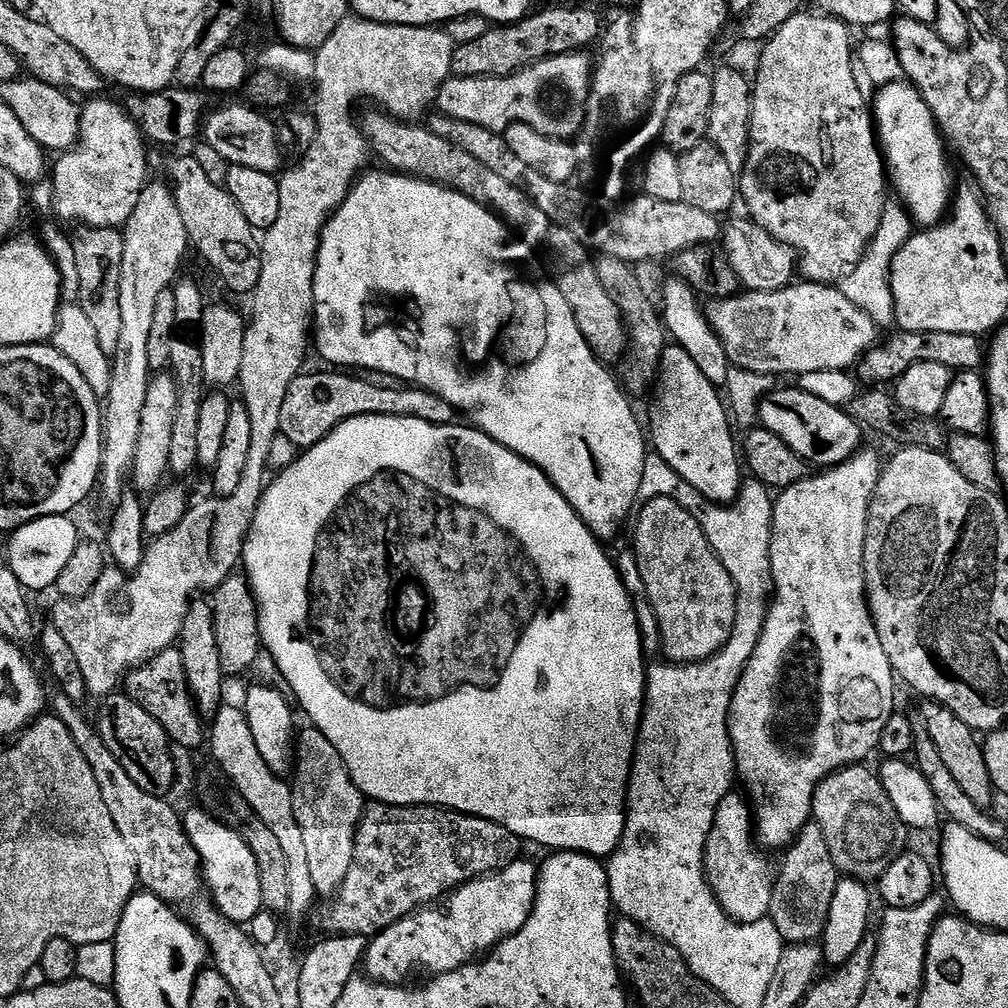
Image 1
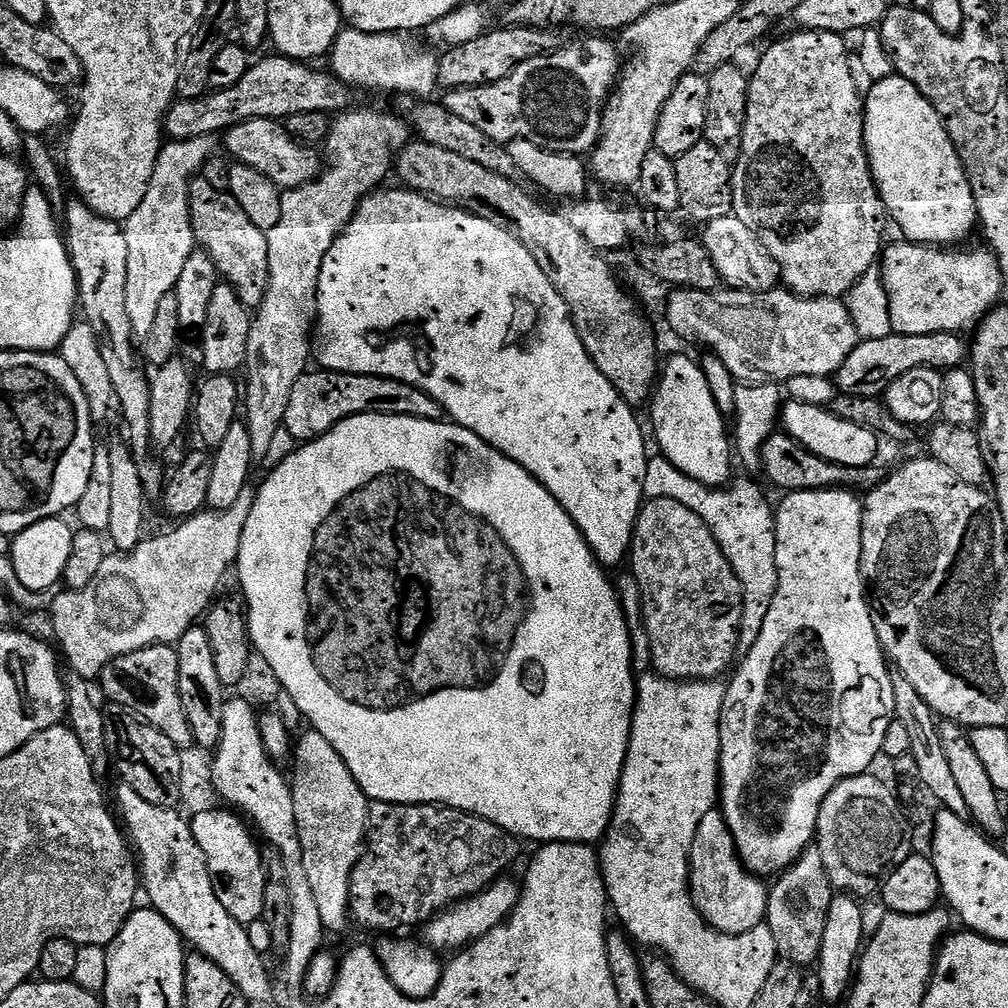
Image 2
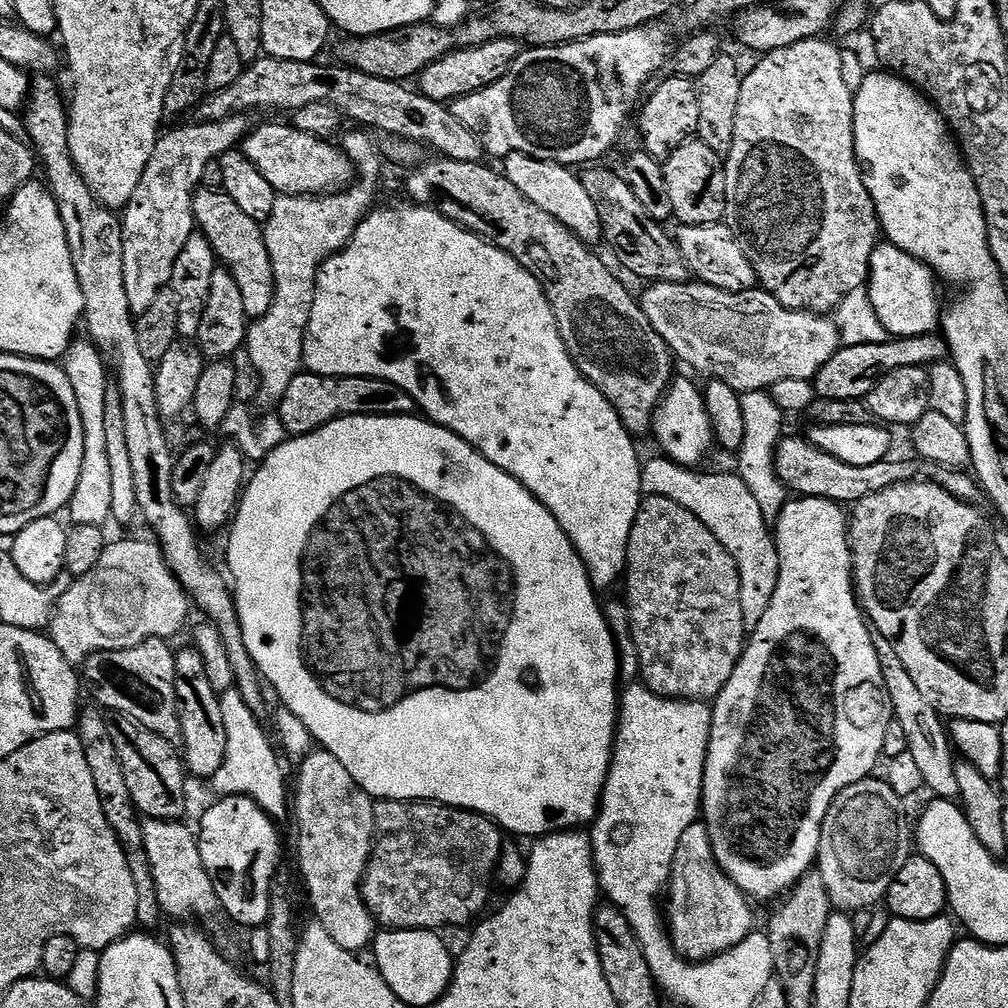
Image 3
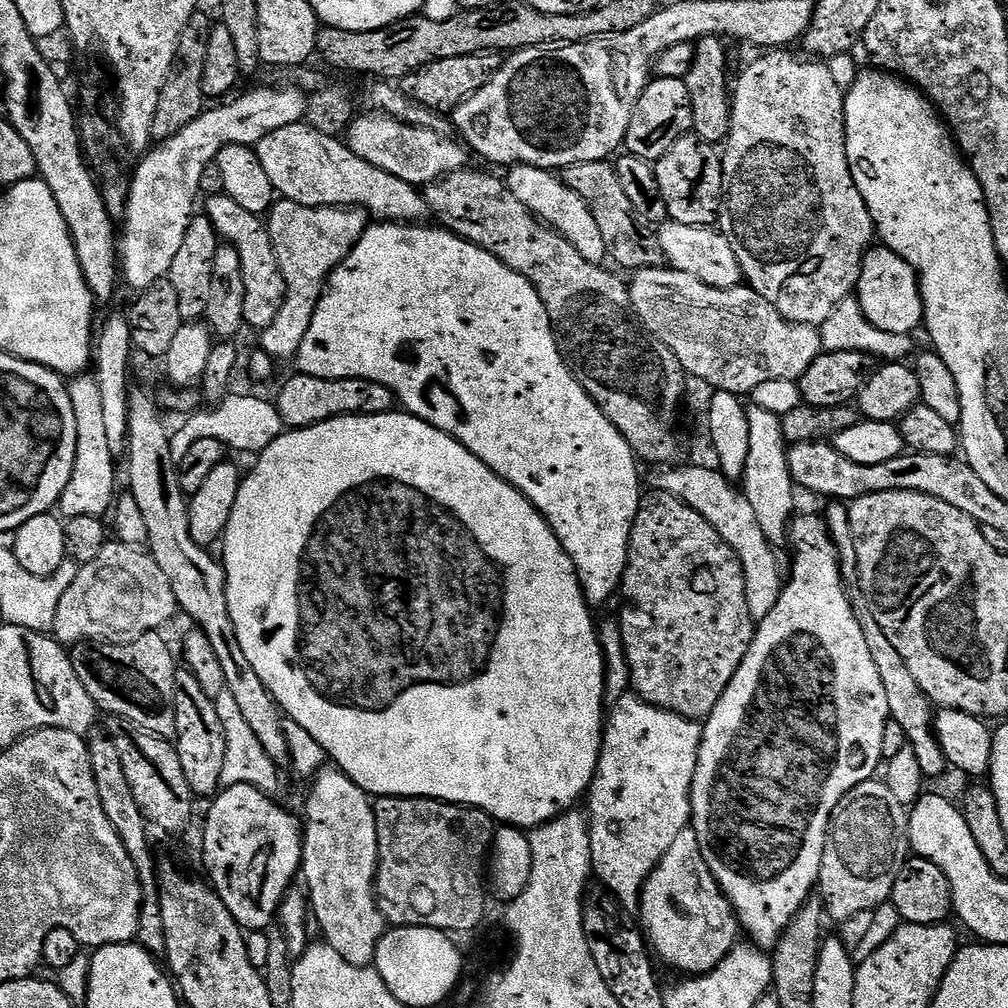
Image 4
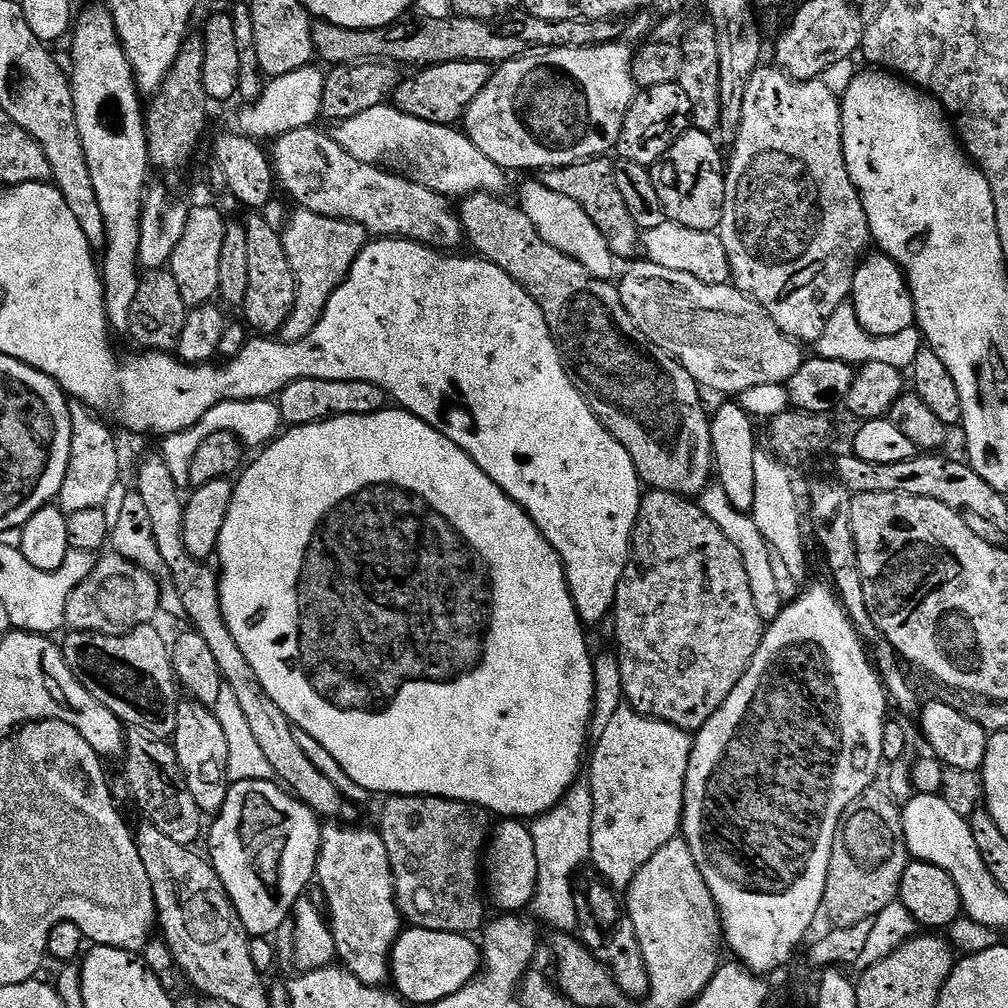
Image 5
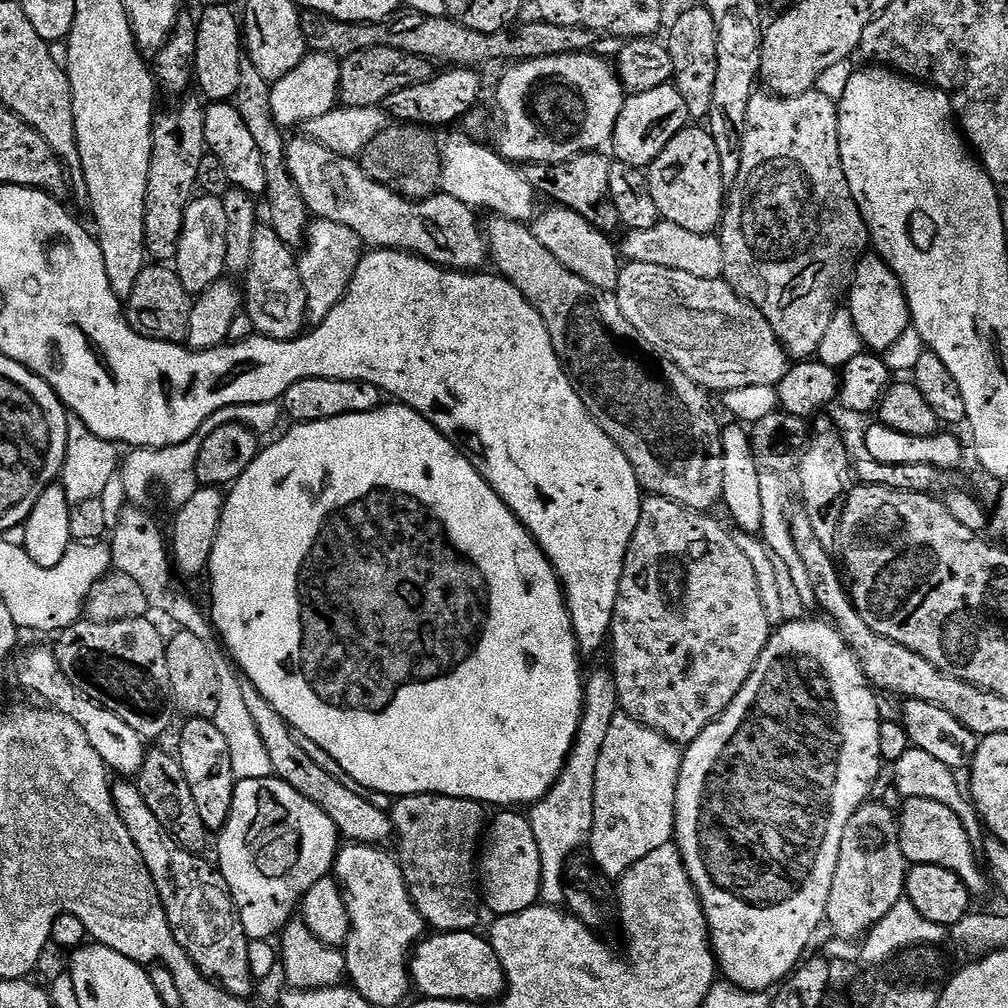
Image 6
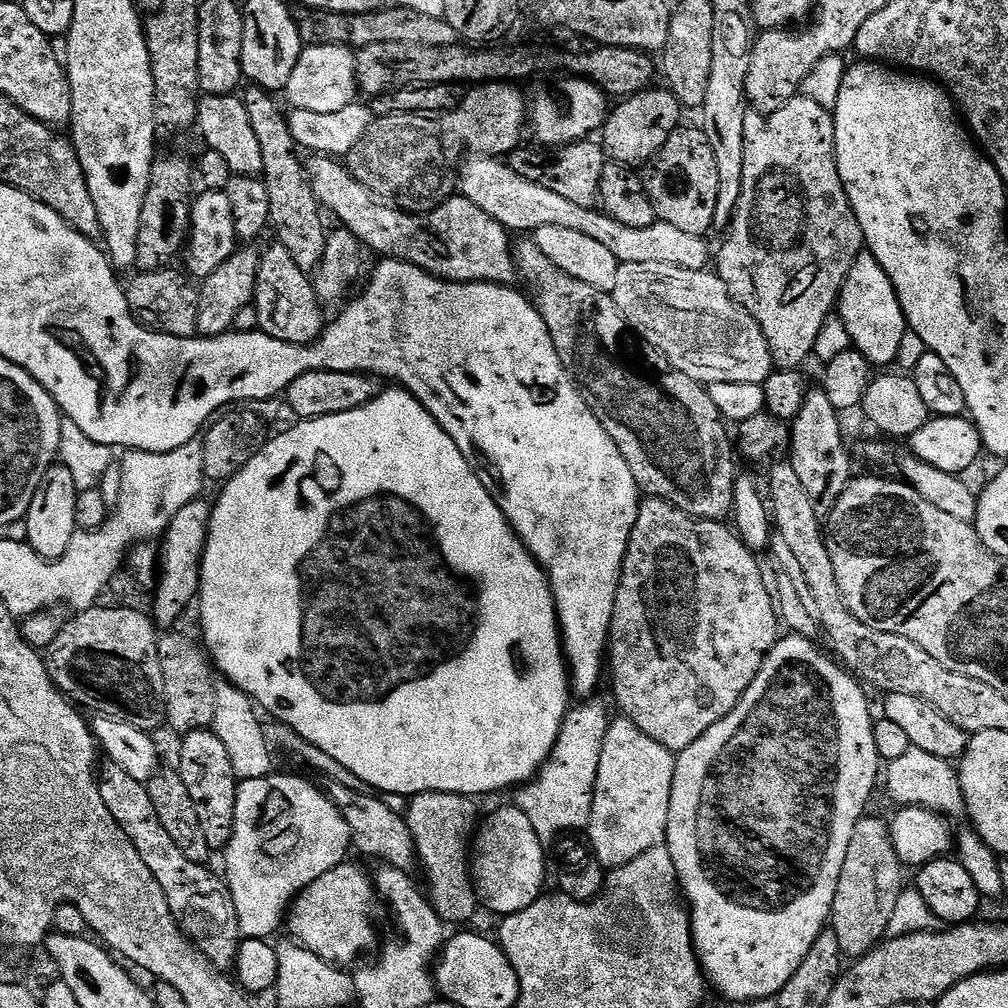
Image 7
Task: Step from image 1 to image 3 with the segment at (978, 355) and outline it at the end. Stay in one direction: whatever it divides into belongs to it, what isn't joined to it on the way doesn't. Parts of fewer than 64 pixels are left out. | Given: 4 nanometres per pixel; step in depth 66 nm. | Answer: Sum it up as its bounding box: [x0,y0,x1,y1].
[813,333,948,401]

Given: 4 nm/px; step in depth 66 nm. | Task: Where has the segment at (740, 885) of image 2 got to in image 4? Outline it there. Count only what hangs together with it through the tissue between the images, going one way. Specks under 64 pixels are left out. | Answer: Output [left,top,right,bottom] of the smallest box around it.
[639,826,742,977]

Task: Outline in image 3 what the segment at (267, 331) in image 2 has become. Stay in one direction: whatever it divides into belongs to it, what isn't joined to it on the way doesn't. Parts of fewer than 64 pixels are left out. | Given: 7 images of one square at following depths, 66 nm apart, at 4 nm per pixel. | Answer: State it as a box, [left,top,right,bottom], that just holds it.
[246,130,386,406]

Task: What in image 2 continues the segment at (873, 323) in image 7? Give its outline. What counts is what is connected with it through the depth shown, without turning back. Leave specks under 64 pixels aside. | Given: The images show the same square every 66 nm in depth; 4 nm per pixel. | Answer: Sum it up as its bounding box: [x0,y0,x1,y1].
[878,243,1006,334]

